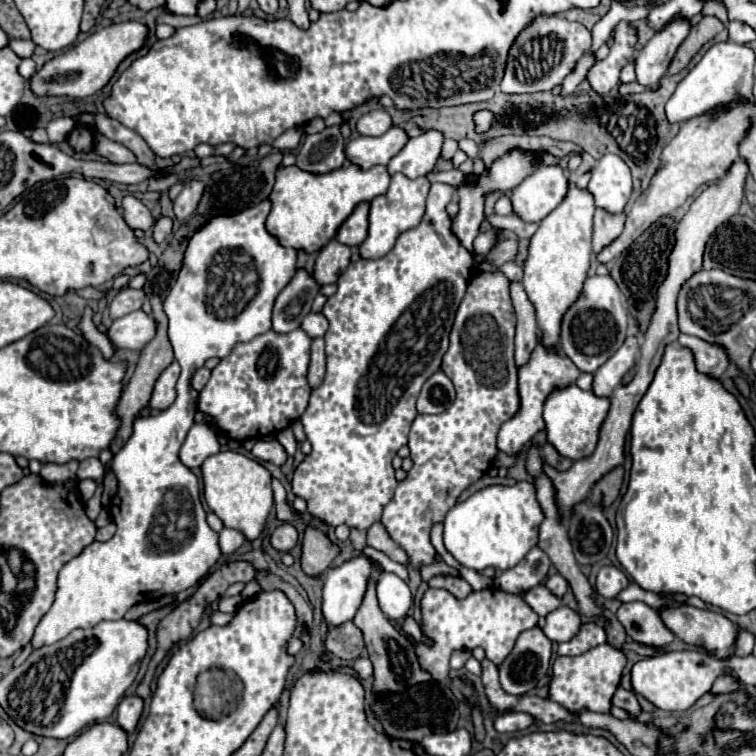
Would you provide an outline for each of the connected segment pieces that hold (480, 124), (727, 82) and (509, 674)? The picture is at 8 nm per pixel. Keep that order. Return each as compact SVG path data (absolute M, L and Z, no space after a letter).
M481 110L475 114L475 124L477 124L477 132L485 132L495 124L495 116L489 110Z
M731 40L713 44L703 54L699 64L679 82L675 94L667 102L665 114L669 122L685 122L687 118L711 112L713 108L723 106L735 98L751 98L753 66L755 66L755 52L749 46L735 44Z
M539 626L519 634L515 648L499 666L499 680L505 692L525 694L547 674L551 666L551 640Z

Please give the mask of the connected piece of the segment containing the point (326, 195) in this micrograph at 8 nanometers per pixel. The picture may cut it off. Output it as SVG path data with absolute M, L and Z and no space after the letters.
M349 164L347 168L339 168L339 170L333 170L327 174L321 174L321 176L307 174L307 172L299 170L297 166L289 166L289 168L279 166L277 180L275 180L273 192L269 196L273 206L271 206L271 214L267 218L267 230L273 236L277 236L283 246L293 246L297 250L307 250L307 252L321 250L331 238L335 238L337 228L343 224L343 220L351 214L351 210L359 202L371 202L375 196L387 192L389 180L391 180L391 176L387 172L387 166L373 166L369 170L359 170L357 166Z

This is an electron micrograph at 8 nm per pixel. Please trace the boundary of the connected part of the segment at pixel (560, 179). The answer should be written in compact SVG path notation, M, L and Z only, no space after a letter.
M541 166L513 192L511 206L523 222L541 222L567 194L567 176L561 166Z

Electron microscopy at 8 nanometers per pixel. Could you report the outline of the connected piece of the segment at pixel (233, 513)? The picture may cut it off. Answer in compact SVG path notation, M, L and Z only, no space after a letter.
M225 450L209 456L201 464L203 472L203 496L207 506L223 520L227 528L241 530L245 538L255 540L269 516L273 506L273 490L271 490L271 472L253 458L247 458L241 452Z

